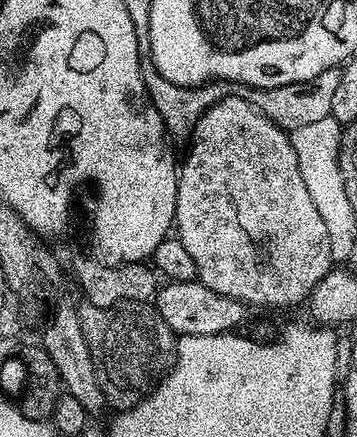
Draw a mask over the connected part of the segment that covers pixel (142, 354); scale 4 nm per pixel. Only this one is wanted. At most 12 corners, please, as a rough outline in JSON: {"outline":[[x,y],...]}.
{"outline":[[152,303],[85,304],[96,381],[131,407],[169,372],[177,334]]}

